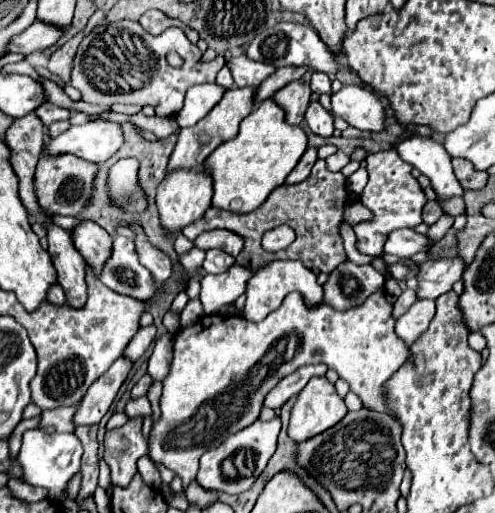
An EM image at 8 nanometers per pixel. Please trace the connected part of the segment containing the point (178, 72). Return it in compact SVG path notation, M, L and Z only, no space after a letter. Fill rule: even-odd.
M117 20L103 22L93 28L91 34L79 44L73 70L71 86L81 92L81 100L99 106L113 104L151 104L155 106L157 116L173 116L183 108L185 92L195 84L215 82L217 72L225 66L223 56L217 56L213 62L201 62L201 50L189 42L181 28L167 28L163 34L153 36L139 22ZM175 50L185 64L173 68L167 62L167 54Z

